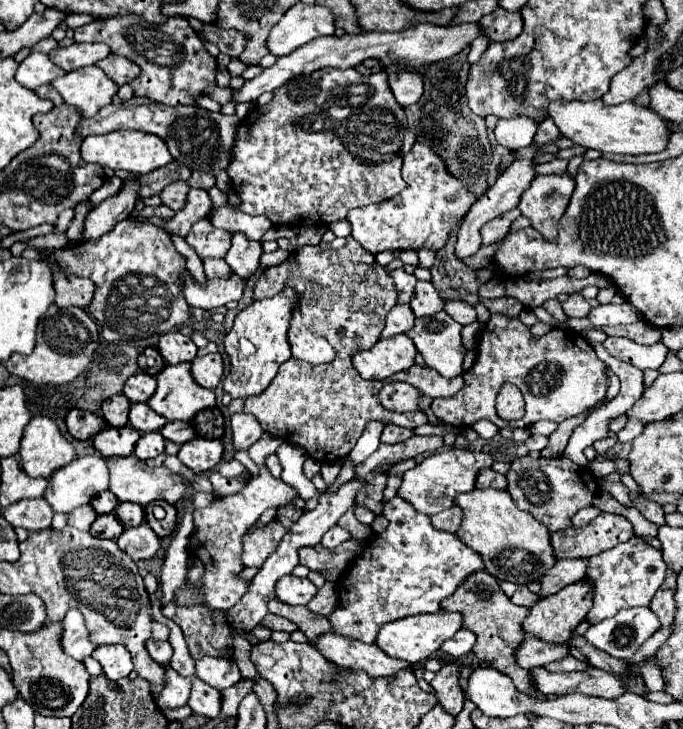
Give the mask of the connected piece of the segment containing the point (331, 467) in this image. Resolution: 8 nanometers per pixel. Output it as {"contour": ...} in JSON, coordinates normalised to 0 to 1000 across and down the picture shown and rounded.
{"contour":[[[493,634],[493,636],[473,636],[470,639],[470,653],[473,653],[473,658],[476,658],[476,664],[479,667],[485,667],[488,661],[490,661],[490,656],[493,656],[493,650],[496,650],[496,642],[499,642],[499,636]]]}

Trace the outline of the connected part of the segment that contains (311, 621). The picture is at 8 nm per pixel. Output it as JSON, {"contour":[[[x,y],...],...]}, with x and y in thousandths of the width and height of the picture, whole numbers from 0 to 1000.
{"contour":[[[400,820],[400,823],[394,823],[391,834],[397,842],[414,845],[414,848],[426,850],[429,856],[435,856],[435,861],[441,867],[447,867],[449,878],[464,878],[464,872],[470,872],[470,867],[488,867],[479,848],[458,842],[449,831],[426,831],[426,829],[414,829],[411,823]]]}

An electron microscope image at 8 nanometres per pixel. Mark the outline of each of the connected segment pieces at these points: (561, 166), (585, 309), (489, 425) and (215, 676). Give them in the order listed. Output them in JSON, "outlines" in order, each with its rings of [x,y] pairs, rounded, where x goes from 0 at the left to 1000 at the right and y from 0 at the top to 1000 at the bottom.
{"outlines":[[[[807,219],[801,225],[789,225],[783,233],[786,236],[827,236],[830,233],[830,219]]],[[[842,401],[842,403],[833,403],[833,409],[821,417],[821,422],[836,436],[857,436],[862,431],[862,425],[871,422],[874,417],[877,417],[874,412],[859,412],[848,401]]],[[[698,576],[695,582],[690,582],[690,587],[701,595],[701,601],[722,601],[728,593],[731,593],[731,587],[722,582],[722,579],[716,579],[716,576]]],[[[299,900],[288,905],[288,930],[318,947],[329,947],[353,933],[346,909],[329,901]]]]}

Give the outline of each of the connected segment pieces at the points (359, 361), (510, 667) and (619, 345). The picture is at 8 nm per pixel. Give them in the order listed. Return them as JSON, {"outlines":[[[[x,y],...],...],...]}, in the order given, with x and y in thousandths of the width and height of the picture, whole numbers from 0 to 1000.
{"outlines":[[[[587,458],[572,464],[555,464],[546,477],[517,486],[514,497],[529,519],[564,521],[587,508],[602,505],[608,486],[611,480],[605,469],[593,458]]],[[[713,782],[695,785],[693,790],[687,790],[687,796],[681,796],[681,801],[675,801],[675,807],[669,807],[669,812],[663,812],[663,818],[654,818],[654,823],[646,826],[646,840],[672,840],[678,845],[678,861],[695,867],[695,872],[698,872],[693,894],[701,905],[707,905],[719,916],[748,927],[748,933],[760,949],[789,955],[775,936],[775,922],[766,916],[757,916],[757,908],[754,908],[754,889],[757,889],[757,883],[763,883],[763,878],[769,872],[763,853],[775,842],[775,834],[754,831],[731,807],[728,793],[722,793]]],[[[892,461],[886,466],[886,477],[895,483],[895,488],[900,488],[909,497],[921,497],[936,508],[947,508],[947,505],[965,505],[974,497],[977,488],[977,477],[971,475],[971,469],[965,468],[956,475],[939,475],[921,464],[903,464],[903,461]]]]}

